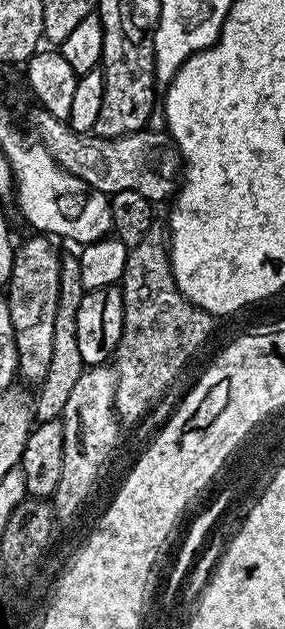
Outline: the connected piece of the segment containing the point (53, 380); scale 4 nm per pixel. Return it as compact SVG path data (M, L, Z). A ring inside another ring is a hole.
M64 254L59 260L59 276L61 287L57 293L57 318L53 324L53 354L49 360L49 373L45 373L45 381L38 384L39 400L33 403L33 419L35 423L53 421L62 416L65 401L69 401L73 388L77 385L85 365L81 361L81 352L77 346L77 309L81 309L81 301L85 288L81 281L81 265L74 254Z

